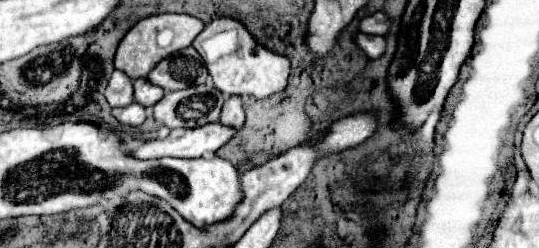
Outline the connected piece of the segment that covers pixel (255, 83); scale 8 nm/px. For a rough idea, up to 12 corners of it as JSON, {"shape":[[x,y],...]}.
{"shape":[[239,20],[193,40],[223,94],[261,100],[287,86],[289,60]]}

